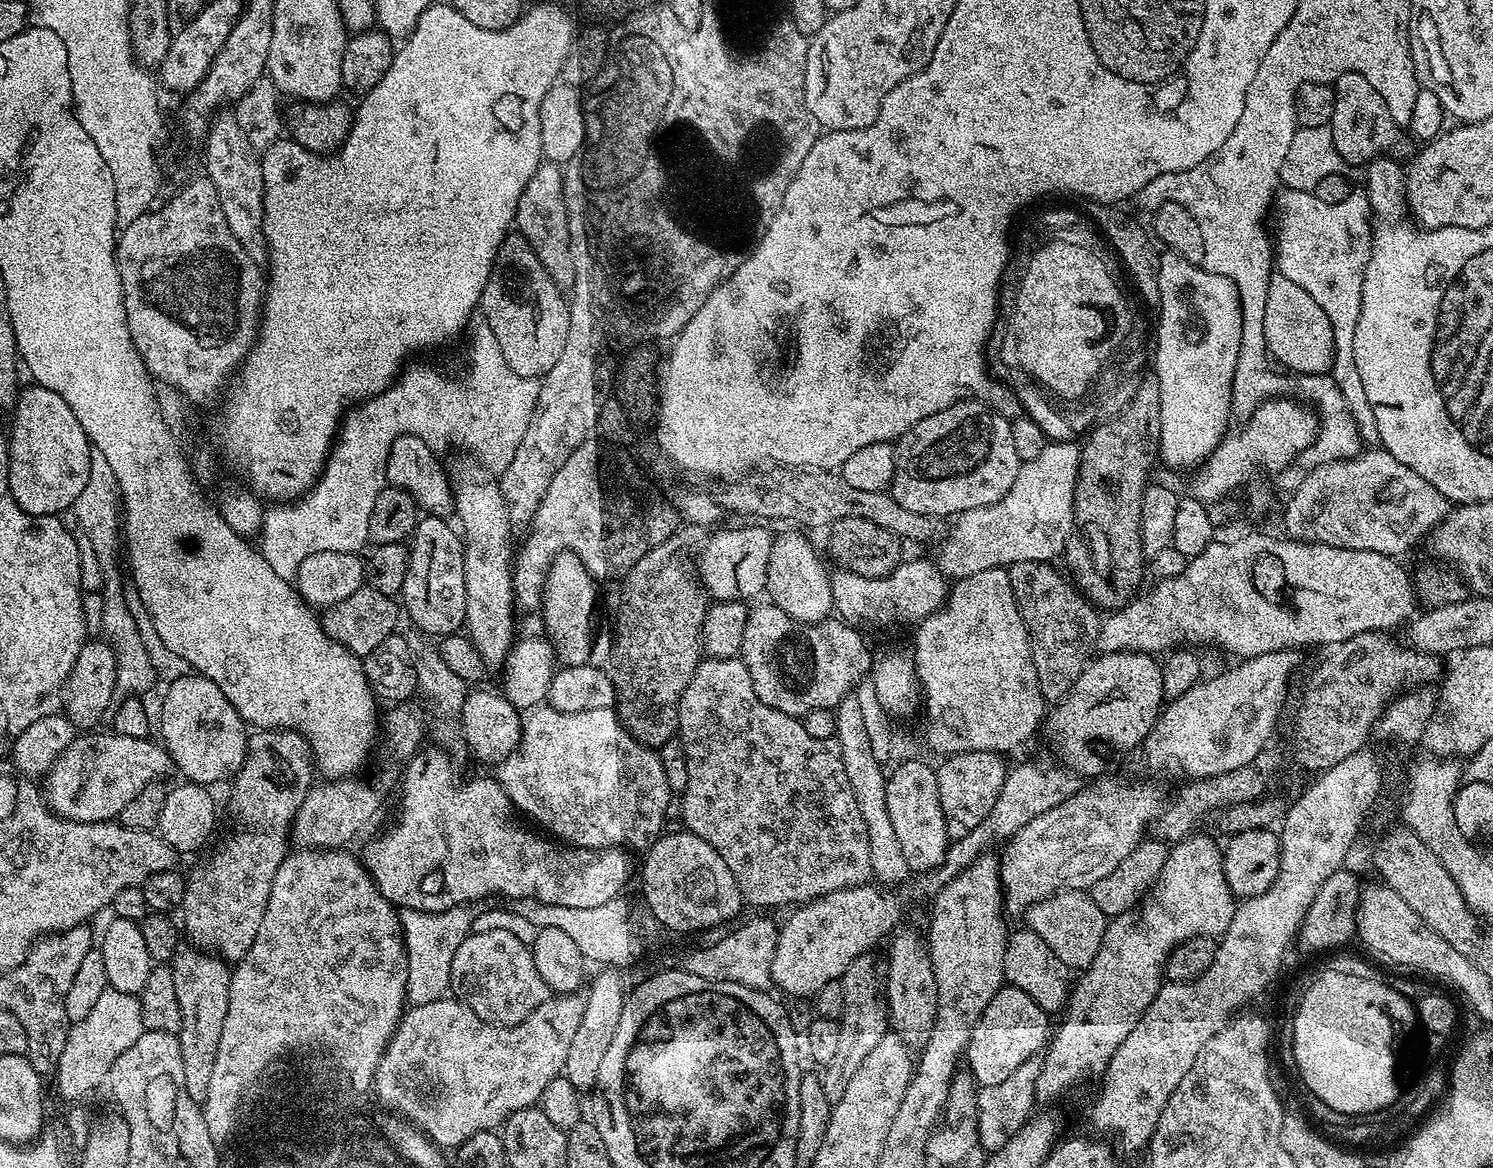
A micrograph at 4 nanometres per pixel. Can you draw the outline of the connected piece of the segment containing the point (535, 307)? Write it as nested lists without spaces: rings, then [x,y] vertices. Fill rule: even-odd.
[[[508,246],[501,247],[499,257],[492,263],[492,273],[480,296],[478,308],[481,313],[484,311],[483,323],[490,326],[498,342],[498,350],[502,350],[502,358],[506,358],[506,366],[510,366],[514,374],[536,380],[545,376],[554,362],[562,358],[562,350],[566,350],[566,338],[570,330],[570,314],[569,301],[565,293],[563,296],[560,292],[563,291],[548,277],[548,271],[527,247],[520,246],[516,253],[512,253]]]

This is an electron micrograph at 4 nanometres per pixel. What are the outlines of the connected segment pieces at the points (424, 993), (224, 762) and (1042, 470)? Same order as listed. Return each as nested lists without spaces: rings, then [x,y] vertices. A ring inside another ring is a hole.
[[[491,894],[480,899],[467,900],[444,911],[420,911],[413,908],[399,911],[398,923],[408,960],[406,997],[411,1005],[440,1001],[451,993],[449,974],[454,953],[472,931],[475,918],[488,909],[496,908],[496,900],[497,897]]]
[[[199,674],[180,677],[164,689],[159,739],[175,771],[177,768],[185,781],[205,786],[235,777],[248,752],[250,732],[226,694],[213,680]]]
[[[1076,442],[1045,443],[1036,458],[1021,463],[1014,484],[1001,500],[955,517],[951,521],[952,540],[940,548],[941,573],[959,578],[1018,562],[1055,561],[1064,548],[1068,527],[1071,529],[1074,524],[1068,506],[1073,499],[1080,453],[1081,445]]]

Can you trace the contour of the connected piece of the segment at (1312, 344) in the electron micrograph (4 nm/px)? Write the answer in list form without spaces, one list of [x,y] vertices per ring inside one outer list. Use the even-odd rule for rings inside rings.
[[[1276,274],[1267,288],[1265,317],[1263,318],[1263,333],[1266,337],[1266,344],[1269,355],[1276,361],[1279,360],[1285,369],[1300,376],[1306,374],[1320,374],[1334,366],[1334,334],[1330,325],[1330,318],[1323,313],[1322,306],[1306,293],[1302,286],[1295,285],[1294,282],[1285,276]]]

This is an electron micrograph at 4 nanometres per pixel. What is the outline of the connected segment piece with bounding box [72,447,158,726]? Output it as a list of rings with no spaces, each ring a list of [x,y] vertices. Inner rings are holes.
[[[93,447],[90,454],[90,474],[86,478],[86,486],[82,486],[82,494],[78,494],[72,515],[90,548],[97,570],[100,572],[100,610],[98,612],[98,632],[115,656],[116,676],[112,694],[113,703],[108,705],[102,718],[105,725],[113,725],[116,720],[116,704],[131,694],[144,694],[157,683],[155,668],[149,658],[147,648],[140,636],[138,624],[132,617],[124,599],[123,586],[126,583],[118,566],[118,546],[120,547],[120,515],[122,501],[120,499],[120,483],[106,462],[106,454]]]

